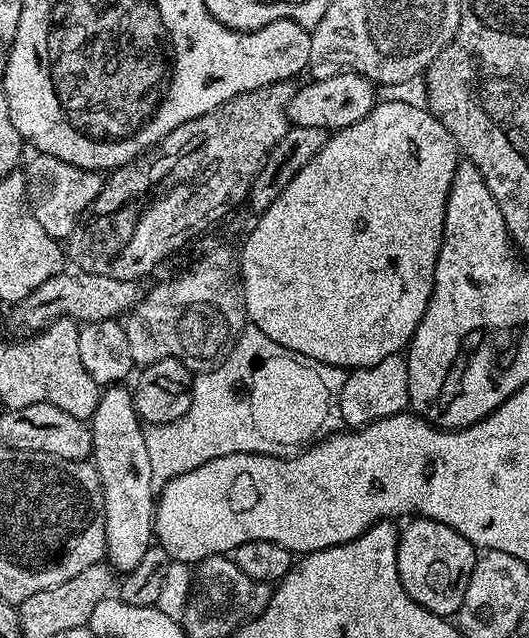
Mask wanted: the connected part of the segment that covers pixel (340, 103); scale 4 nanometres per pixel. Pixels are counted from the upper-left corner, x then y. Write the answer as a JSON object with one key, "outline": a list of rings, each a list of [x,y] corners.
{"outline":[[[354,72],[326,76],[308,80],[301,90],[300,87],[293,89],[292,99],[288,105],[288,120],[292,126],[322,128],[335,132],[342,128],[350,128],[350,124],[358,124],[362,116],[366,116],[375,108],[377,101],[377,87],[366,76]]]}

